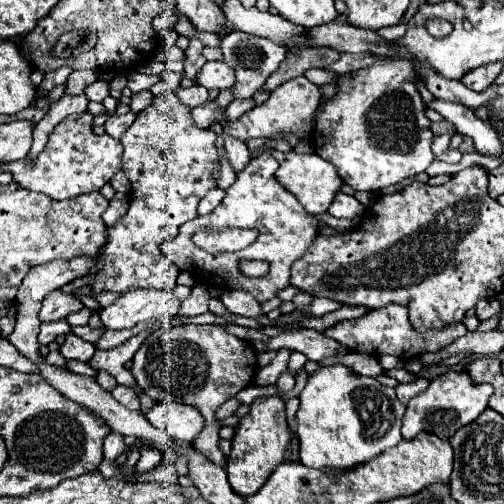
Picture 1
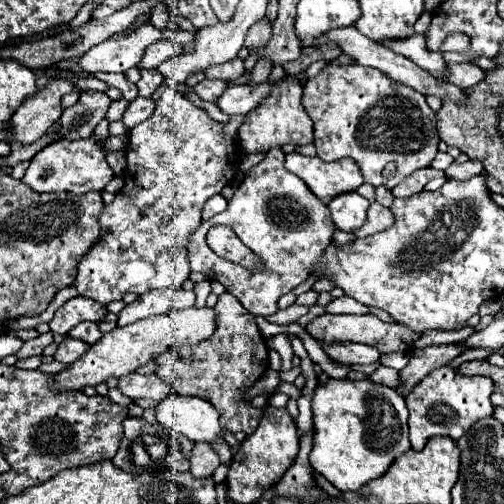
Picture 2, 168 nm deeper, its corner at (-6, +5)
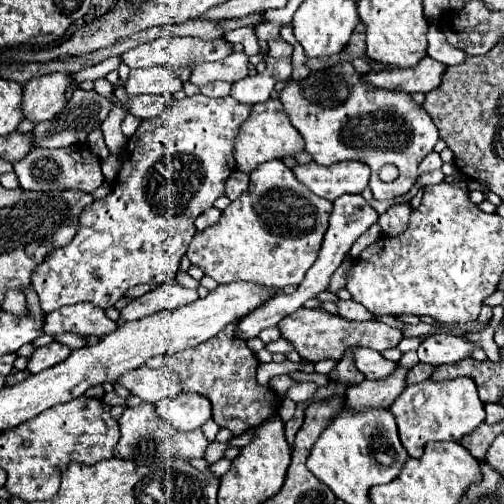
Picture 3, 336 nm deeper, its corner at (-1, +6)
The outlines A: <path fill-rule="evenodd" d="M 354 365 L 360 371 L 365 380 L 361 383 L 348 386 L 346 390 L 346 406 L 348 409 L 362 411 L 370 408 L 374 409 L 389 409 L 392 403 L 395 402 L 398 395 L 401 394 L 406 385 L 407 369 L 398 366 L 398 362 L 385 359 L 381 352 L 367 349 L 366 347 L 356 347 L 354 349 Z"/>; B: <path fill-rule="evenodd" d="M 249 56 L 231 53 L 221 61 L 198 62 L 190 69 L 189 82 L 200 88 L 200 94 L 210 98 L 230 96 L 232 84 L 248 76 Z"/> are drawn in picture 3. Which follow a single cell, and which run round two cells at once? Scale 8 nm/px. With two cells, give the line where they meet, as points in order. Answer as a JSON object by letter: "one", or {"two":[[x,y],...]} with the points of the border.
{"A":{"two":[[397,365],[394,371],[384,378],[365,380]]},"B":{"two":[[231,84],[224,80],[215,80],[200,88]]}}

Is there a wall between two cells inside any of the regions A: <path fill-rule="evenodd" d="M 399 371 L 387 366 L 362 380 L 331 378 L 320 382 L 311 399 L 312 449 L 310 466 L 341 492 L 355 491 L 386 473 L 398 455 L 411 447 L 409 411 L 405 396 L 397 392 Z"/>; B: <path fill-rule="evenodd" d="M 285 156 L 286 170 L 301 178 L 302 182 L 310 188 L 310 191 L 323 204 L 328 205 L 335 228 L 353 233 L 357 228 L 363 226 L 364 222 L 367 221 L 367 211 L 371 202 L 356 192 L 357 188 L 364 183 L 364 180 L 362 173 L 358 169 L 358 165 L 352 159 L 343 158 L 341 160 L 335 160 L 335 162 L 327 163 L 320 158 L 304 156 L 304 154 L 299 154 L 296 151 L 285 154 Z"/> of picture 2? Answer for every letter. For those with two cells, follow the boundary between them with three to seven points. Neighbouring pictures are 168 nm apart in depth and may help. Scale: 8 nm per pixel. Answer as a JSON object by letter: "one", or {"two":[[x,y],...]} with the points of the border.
{"A":{"two":[[368,378],[382,383],[396,389]]},"B":{"two":[[355,191],[339,193],[326,204]]}}

